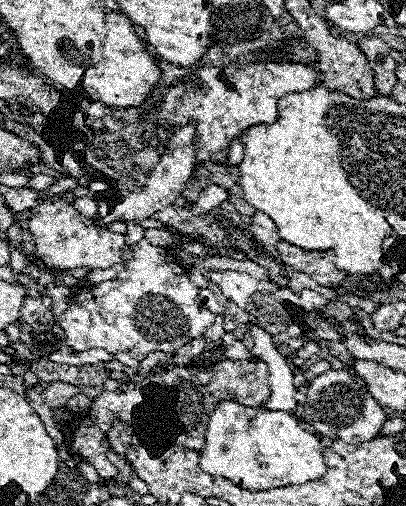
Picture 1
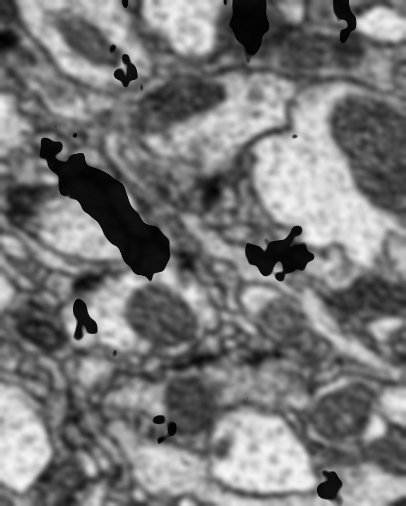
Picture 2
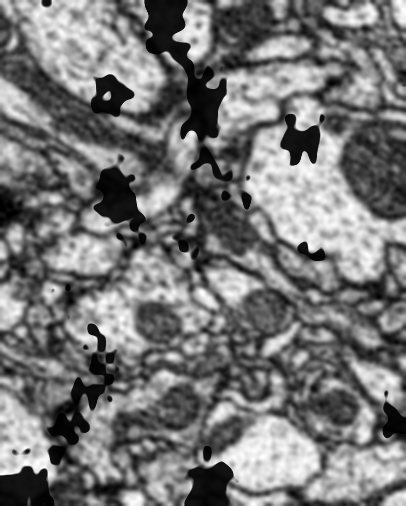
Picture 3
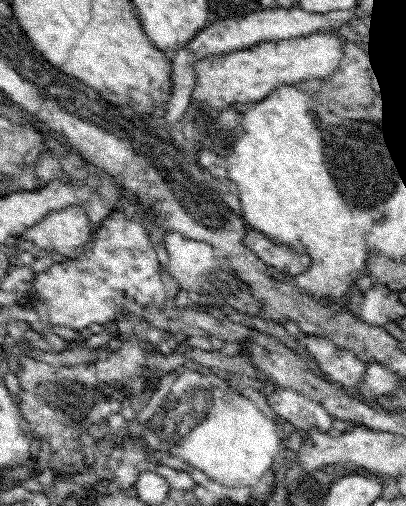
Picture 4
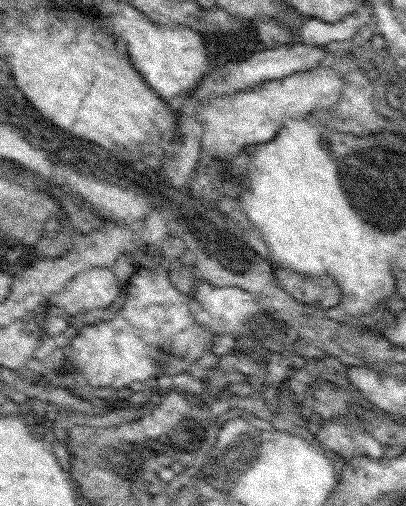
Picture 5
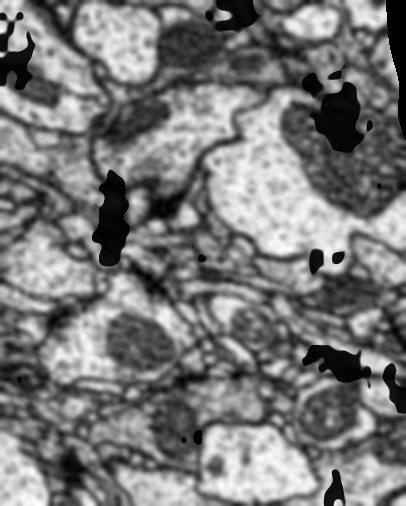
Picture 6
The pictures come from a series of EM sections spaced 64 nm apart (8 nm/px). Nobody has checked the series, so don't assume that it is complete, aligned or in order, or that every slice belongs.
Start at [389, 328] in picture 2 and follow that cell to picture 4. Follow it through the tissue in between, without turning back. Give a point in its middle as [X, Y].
[381, 306]

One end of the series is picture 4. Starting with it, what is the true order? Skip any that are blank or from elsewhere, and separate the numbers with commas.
4, 5, 3, 1, 6, 2

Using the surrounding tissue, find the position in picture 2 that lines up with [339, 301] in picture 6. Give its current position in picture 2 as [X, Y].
[366, 305]

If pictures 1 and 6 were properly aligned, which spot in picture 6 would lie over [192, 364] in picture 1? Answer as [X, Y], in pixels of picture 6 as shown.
[176, 388]

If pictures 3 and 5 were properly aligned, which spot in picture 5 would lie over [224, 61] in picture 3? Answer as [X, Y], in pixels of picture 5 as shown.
[212, 83]

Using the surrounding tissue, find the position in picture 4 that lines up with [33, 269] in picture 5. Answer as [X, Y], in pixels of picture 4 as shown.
[7, 200]

